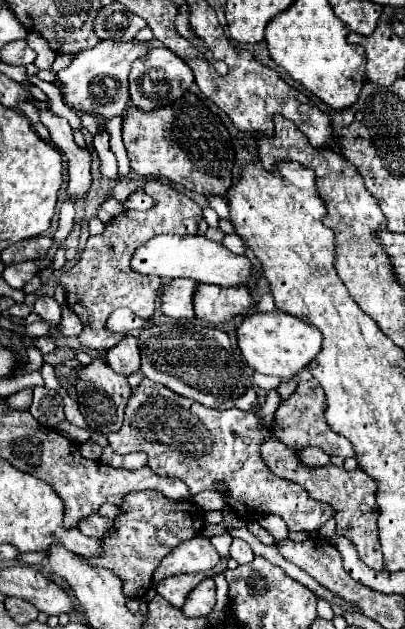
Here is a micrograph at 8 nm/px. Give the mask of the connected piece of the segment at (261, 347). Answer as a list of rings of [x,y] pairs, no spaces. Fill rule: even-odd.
[[[254,311],[254,315],[248,315],[242,325],[236,331],[238,335],[238,347],[246,359],[246,363],[262,373],[262,375],[274,375],[280,381],[292,381],[300,371],[306,369],[306,365],[320,353],[322,335],[314,325],[302,323],[300,319],[294,319],[288,313],[272,311],[272,313],[260,313]]]

